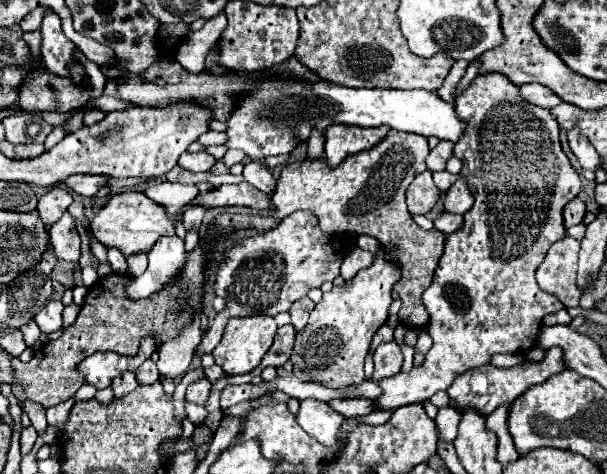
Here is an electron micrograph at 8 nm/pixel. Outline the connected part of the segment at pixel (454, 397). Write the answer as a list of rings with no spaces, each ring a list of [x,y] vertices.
[[[552,347],[542,363],[522,363],[518,367],[510,367],[510,369],[500,369],[494,365],[482,365],[476,369],[468,369],[464,371],[460,377],[456,377],[456,381],[446,389],[448,397],[450,397],[450,405],[454,405],[460,411],[466,409],[476,409],[480,415],[490,415],[500,403],[510,403],[514,401],[518,395],[522,395],[528,387],[544,383],[548,377],[556,375],[564,371],[564,359],[562,359],[562,349]]]

